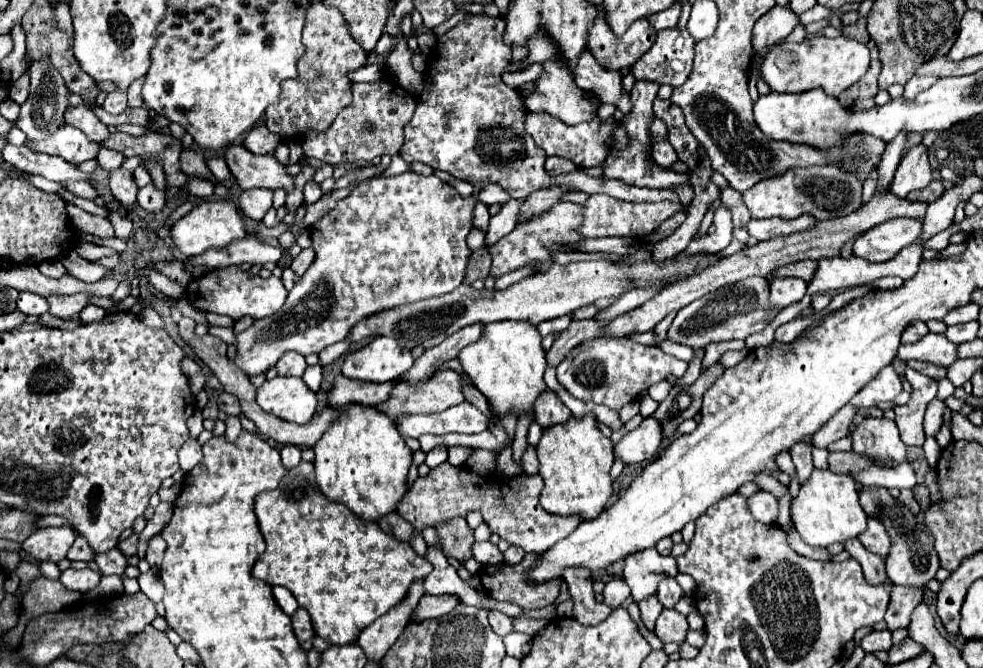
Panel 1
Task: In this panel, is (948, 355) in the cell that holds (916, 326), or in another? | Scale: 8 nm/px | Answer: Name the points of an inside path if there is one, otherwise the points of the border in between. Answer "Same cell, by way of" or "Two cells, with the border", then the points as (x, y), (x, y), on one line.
Two cells, with the border (900, 344), (911, 344), (920, 341), (923, 337), (925, 337), (925, 335), (927, 335), (927, 333), (930, 333)

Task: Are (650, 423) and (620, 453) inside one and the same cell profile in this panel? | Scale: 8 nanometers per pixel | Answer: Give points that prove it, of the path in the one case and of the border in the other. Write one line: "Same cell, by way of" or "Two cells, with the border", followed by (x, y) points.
Same cell, by way of (638, 435)

